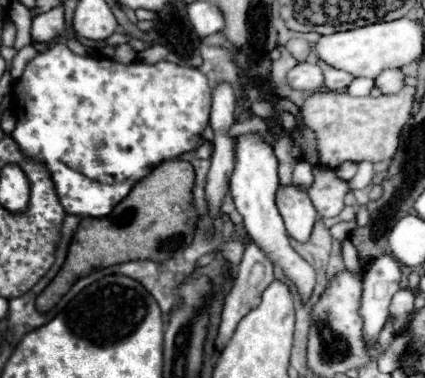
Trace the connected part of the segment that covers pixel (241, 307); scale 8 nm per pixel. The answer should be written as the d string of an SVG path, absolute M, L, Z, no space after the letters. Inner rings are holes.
M250 242L244 256L242 256L242 260L240 260L240 266L238 266L238 272L236 272L236 282L234 282L232 290L224 298L224 308L222 308L222 316L220 316L220 328L218 328L218 336L216 336L218 352L222 352L226 342L232 338L238 322L250 310L254 310L254 306L258 306L258 302L262 298L262 290L266 290L266 286L270 286L272 280L274 280L272 278L272 262L260 252L260 248L254 242Z

